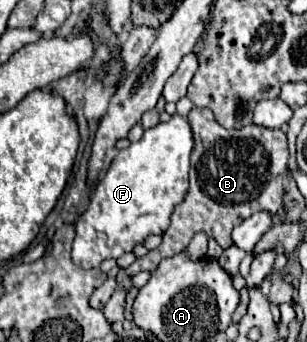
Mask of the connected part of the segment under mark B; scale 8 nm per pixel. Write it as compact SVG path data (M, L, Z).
M193 107L187 115L193 127L195 149L191 155L191 189L183 203L179 203L171 215L171 225L163 233L163 243L139 257L129 269L129 275L139 271L155 271L157 265L173 255L183 253L191 237L199 231L213 237L223 249L231 247L231 231L241 221L259 211L275 213L283 205L283 177L287 175L289 147L283 129L267 129L259 125L247 125L243 129L225 129L217 123L211 109Z

